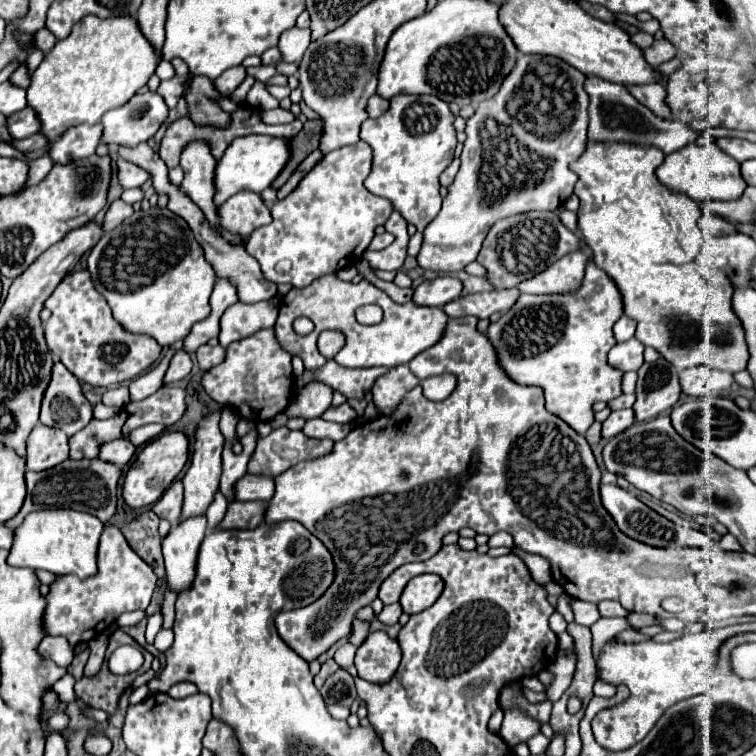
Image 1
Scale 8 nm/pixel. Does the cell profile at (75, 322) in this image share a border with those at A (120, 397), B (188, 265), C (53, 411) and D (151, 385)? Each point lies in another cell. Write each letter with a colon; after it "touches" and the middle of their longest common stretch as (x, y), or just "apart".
A: touches (115, 385)
B: touches (114, 316)
C: touches (68, 370)
D: touches (138, 375)

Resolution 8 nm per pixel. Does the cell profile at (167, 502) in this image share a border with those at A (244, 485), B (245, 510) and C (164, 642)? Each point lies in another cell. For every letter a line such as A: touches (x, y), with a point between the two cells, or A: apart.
A: apart
B: apart
C: apart

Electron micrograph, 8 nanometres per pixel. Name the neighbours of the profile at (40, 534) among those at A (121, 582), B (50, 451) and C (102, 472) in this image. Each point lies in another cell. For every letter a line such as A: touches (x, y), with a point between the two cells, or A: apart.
A: touches (97, 562)
B: apart
C: touches (62, 508)

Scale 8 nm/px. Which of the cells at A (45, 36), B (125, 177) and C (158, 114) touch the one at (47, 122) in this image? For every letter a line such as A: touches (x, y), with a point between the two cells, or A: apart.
A: touches (52, 48)
B: apart
C: touches (118, 107)

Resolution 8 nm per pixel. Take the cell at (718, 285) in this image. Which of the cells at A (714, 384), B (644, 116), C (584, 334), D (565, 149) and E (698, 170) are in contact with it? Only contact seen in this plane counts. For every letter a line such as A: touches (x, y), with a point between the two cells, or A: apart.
A: touches (719, 369)
B: touches (629, 142)
C: touches (612, 279)
D: touches (574, 171)
E: touches (672, 188)

